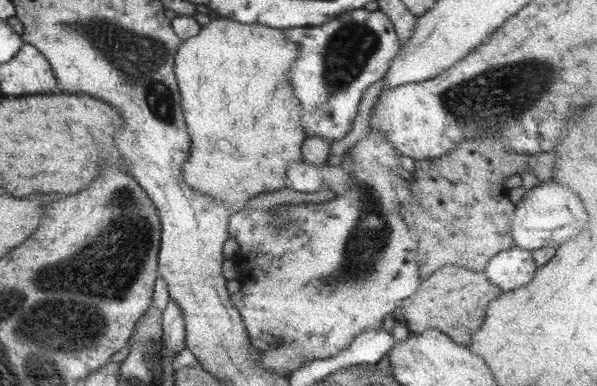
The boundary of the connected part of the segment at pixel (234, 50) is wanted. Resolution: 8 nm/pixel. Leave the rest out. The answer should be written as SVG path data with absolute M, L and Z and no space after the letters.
M220 16L212 18L210 22L202 25L202 30L192 38L187 38L178 46L176 54L174 55L174 70L179 92L181 94L181 108L187 124L187 129L190 134L190 156L188 160L182 165L182 176L184 182L196 190L198 194L206 194L214 198L219 206L225 207L234 212L236 209L242 209L246 205L246 200L256 198L258 194L266 192L276 192L282 188L288 187L288 180L286 180L286 170L290 166L290 162L300 162L303 160L301 152L302 142L307 137L304 128L302 128L301 116L305 112L294 90L290 84L290 68L293 62L299 57L299 46L294 42L290 42L288 38L284 40L284 29L270 28L262 24L242 24Z

